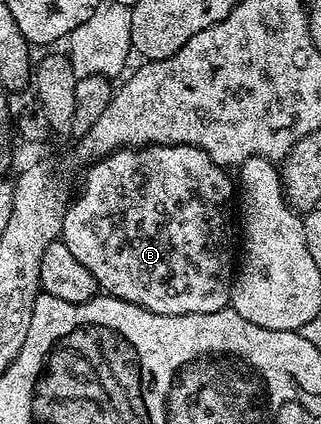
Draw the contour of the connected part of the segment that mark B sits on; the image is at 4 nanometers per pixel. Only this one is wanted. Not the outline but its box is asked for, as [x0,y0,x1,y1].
[60,145,235,315]

